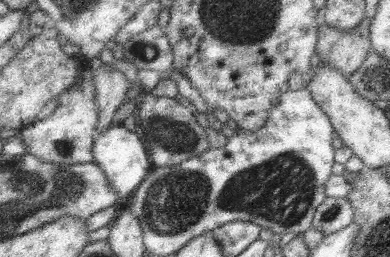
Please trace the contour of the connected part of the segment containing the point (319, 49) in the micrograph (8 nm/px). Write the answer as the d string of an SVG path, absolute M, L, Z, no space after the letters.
M364 18L353 30L340 31L319 25L316 33L315 57L322 65L332 66L345 77L350 76L371 50L369 22Z

